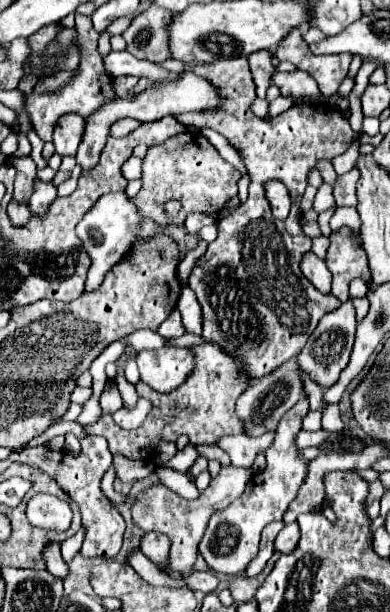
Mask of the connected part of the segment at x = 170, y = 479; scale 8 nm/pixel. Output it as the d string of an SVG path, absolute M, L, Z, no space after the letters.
M157 466L155 468L155 476L167 486L171 488L173 492L185 496L185 498L197 498L199 496L199 490L195 486L195 482L191 482L187 478L185 472L177 472L173 468L165 468L165 466Z

